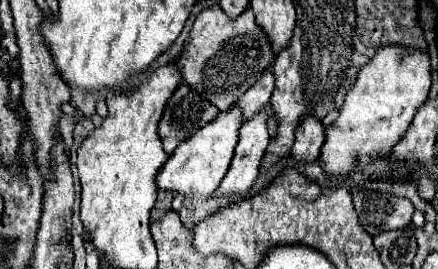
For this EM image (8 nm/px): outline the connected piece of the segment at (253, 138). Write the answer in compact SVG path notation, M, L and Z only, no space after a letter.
M268 103L266 109L256 113L254 117L246 119L240 129L240 141L236 145L236 153L232 165L218 187L218 195L230 193L248 193L258 177L258 167L264 157L264 149L268 147L270 135L266 129L266 121L274 117L272 105Z

